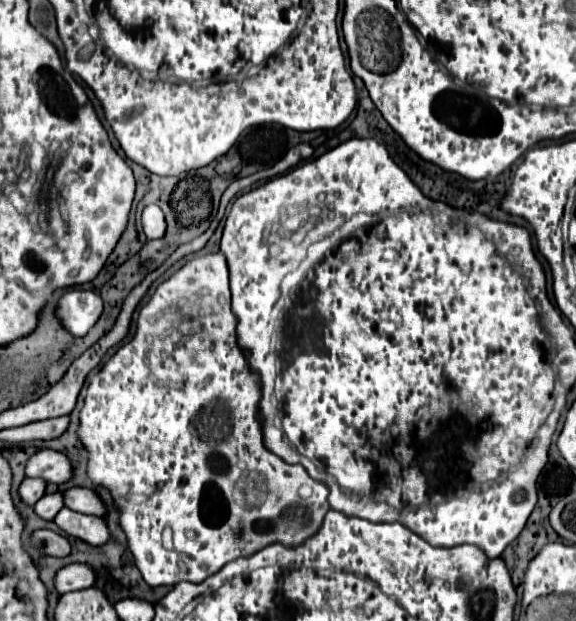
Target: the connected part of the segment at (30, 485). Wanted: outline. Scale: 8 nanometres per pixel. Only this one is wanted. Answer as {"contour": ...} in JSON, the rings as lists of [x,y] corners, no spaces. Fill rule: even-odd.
{"contour":[[[26,478],[20,488],[18,488],[18,494],[20,494],[20,500],[28,506],[34,506],[42,496],[44,496],[44,488],[46,488],[46,482],[44,480],[30,480]]]}

